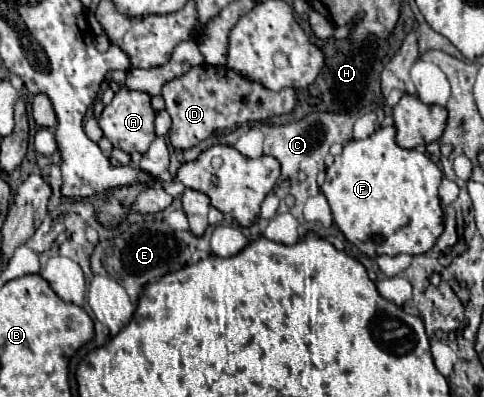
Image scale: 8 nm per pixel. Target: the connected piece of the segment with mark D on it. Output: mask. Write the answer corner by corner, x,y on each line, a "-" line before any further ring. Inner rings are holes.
208,64
196,66
186,74
166,82
162,88
162,98
166,102
166,112
172,118
170,142
176,150
188,150
218,130
234,130
250,122
262,122
272,116
290,114
298,102
294,88
272,92
226,66

